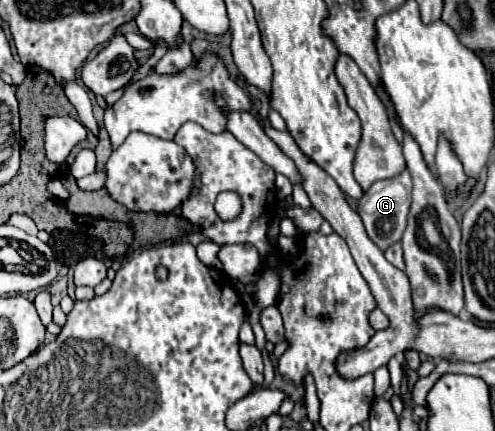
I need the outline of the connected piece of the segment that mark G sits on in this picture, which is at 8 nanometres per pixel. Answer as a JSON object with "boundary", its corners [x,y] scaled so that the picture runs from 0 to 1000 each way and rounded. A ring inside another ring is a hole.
{"boundary":[[[818,394],[810,408],[802,408],[794,418],[766,418],[758,427],[749,427],[749,436],[725,464],[721,497],[729,501],[729,510],[737,520],[741,548],[762,566],[762,575],[770,585],[778,585],[786,571],[806,561],[814,548],[814,534],[822,524],[826,478],[830,478],[830,432],[834,427],[826,418],[826,399]]]}

